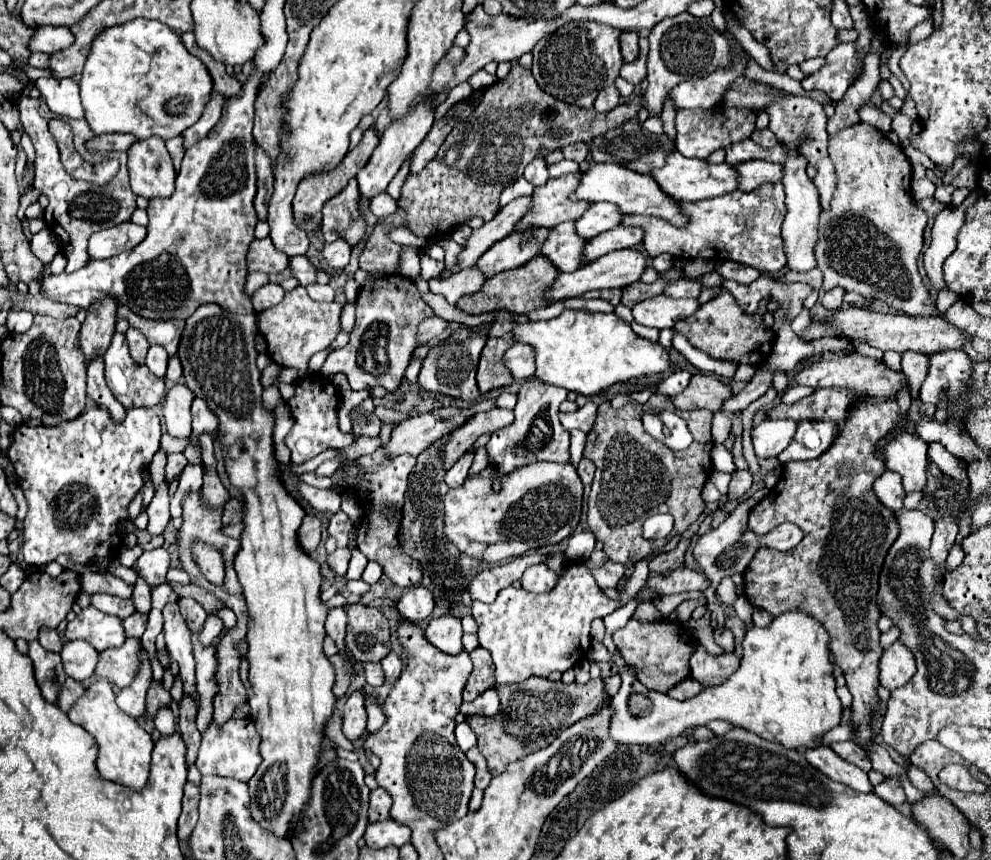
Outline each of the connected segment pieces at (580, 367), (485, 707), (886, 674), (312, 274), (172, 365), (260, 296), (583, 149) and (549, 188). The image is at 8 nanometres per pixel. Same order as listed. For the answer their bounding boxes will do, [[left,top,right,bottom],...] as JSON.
[[512,309,670,395],[460,689,500,715],[880,641,914,689],[288,257,316,287],[166,355,182,383],[252,283,284,311],[562,143,588,163],[514,175,588,233]]

